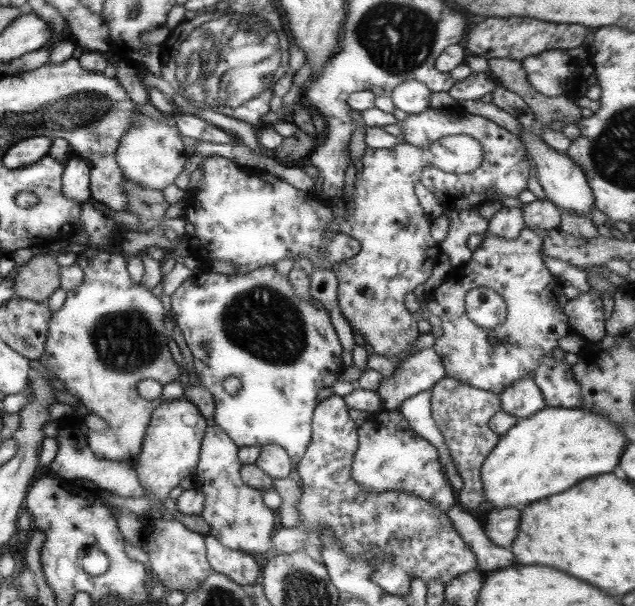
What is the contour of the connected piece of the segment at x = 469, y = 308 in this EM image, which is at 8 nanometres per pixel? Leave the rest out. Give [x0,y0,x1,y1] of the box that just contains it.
[465,287,506,330]

